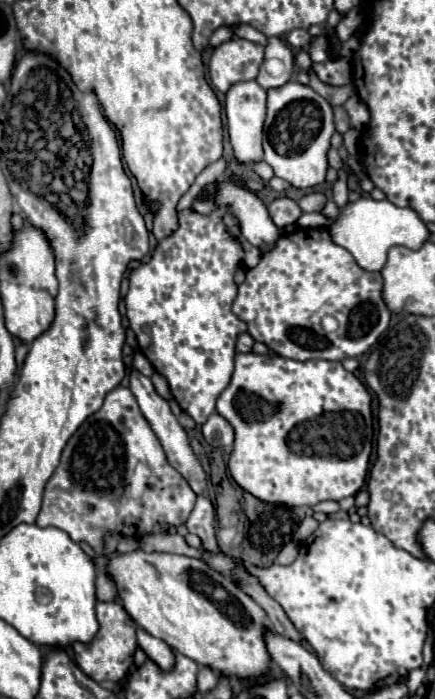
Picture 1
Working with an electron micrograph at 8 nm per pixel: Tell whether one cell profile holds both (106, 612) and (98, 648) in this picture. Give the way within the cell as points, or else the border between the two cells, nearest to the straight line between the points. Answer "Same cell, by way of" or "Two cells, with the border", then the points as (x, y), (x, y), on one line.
Same cell, by way of (107, 630)

